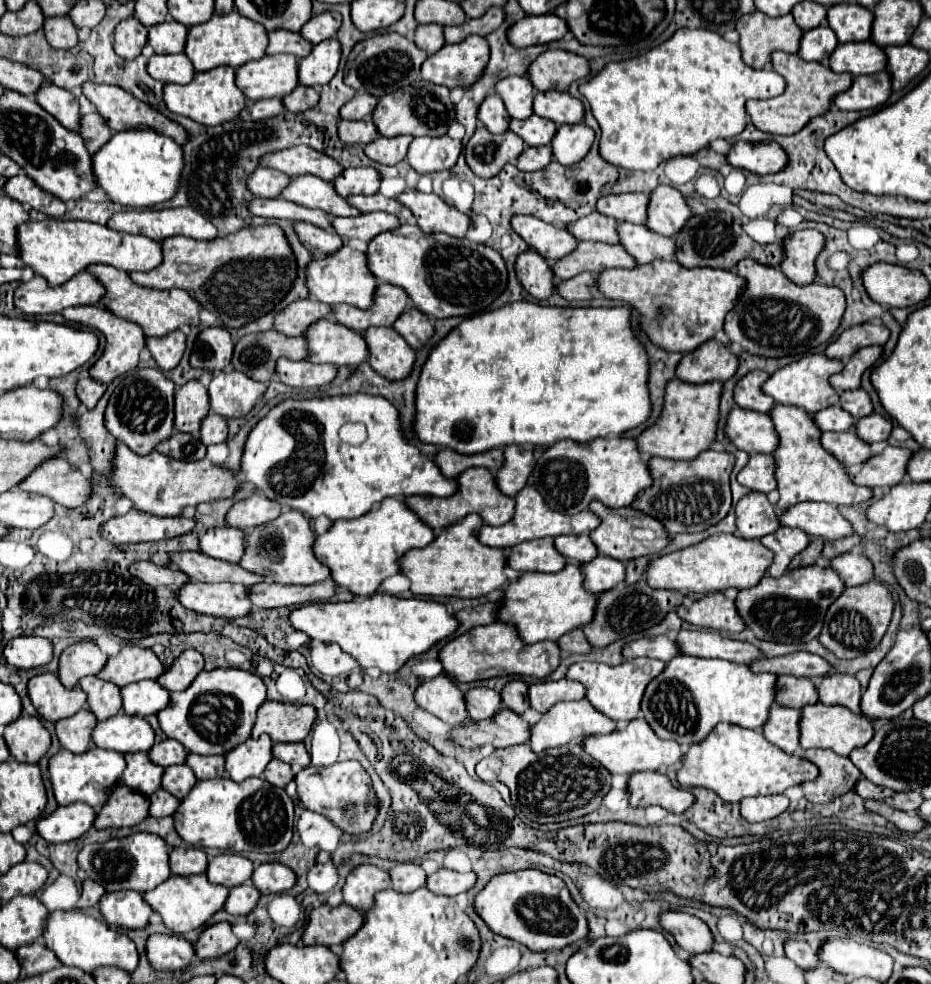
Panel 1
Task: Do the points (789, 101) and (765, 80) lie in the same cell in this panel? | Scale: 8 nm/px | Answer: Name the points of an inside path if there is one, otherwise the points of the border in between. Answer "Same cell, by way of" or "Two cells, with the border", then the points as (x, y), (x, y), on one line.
Two cells, with the border (748, 120), (745, 107), (748, 100), (775, 98), (783, 94), (786, 89), (786, 83), (782, 75), (771, 69)

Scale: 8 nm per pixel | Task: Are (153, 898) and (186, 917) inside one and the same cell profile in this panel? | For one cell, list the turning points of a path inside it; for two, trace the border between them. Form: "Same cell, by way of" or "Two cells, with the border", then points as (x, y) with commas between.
Same cell, by way of (172, 901)

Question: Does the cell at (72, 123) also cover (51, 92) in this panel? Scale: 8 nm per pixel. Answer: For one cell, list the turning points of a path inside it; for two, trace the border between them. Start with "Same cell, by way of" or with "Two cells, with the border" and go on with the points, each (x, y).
Same cell, by way of (63, 107)

